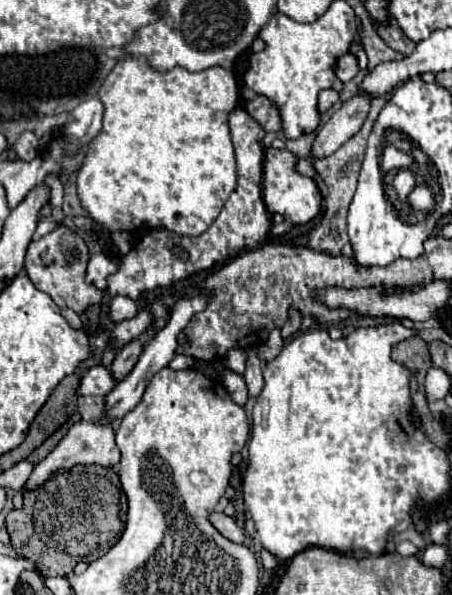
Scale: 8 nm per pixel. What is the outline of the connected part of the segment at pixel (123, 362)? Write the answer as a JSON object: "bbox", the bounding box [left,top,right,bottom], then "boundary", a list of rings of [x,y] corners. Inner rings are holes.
{"bbox":[110,340,144,380],"boundary":[[[132,340],[118,350],[118,354],[112,362],[112,368],[110,368],[112,374],[116,376],[116,380],[124,380],[132,372],[132,368],[136,366],[136,362],[142,354],[142,348],[144,348],[144,344],[140,340]]]}

